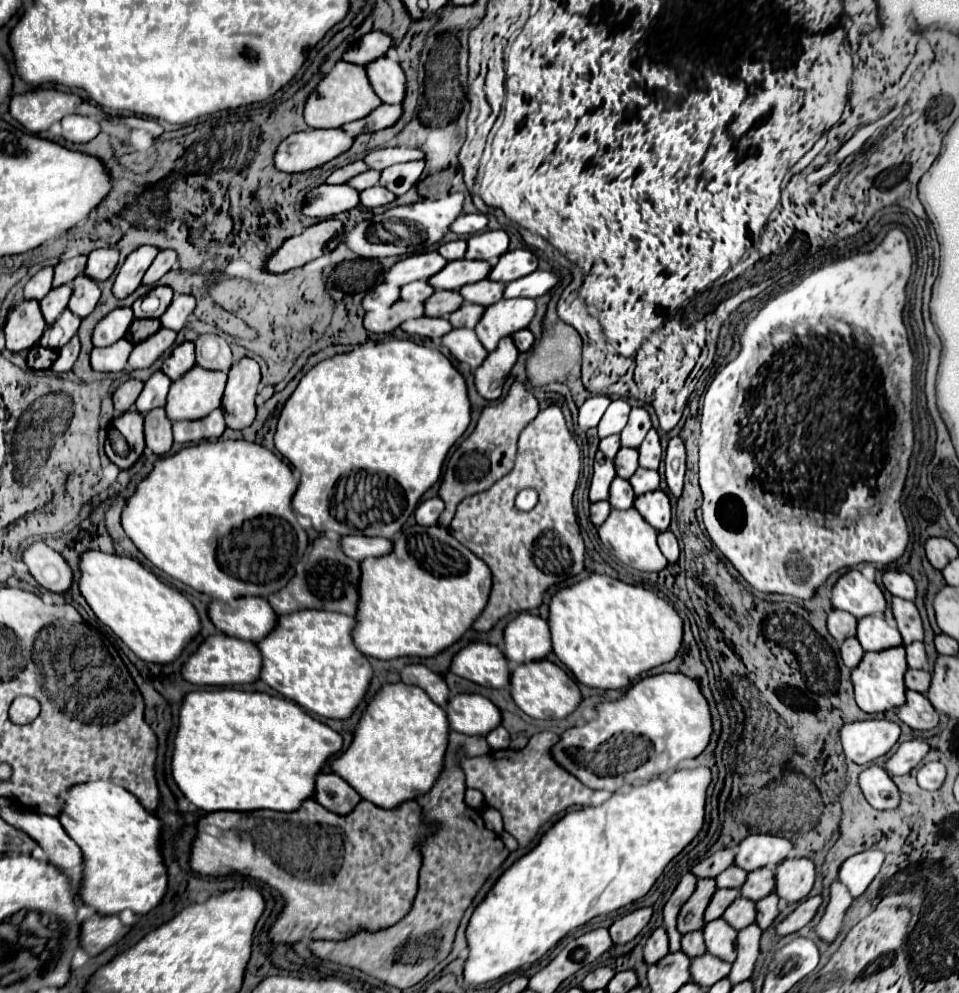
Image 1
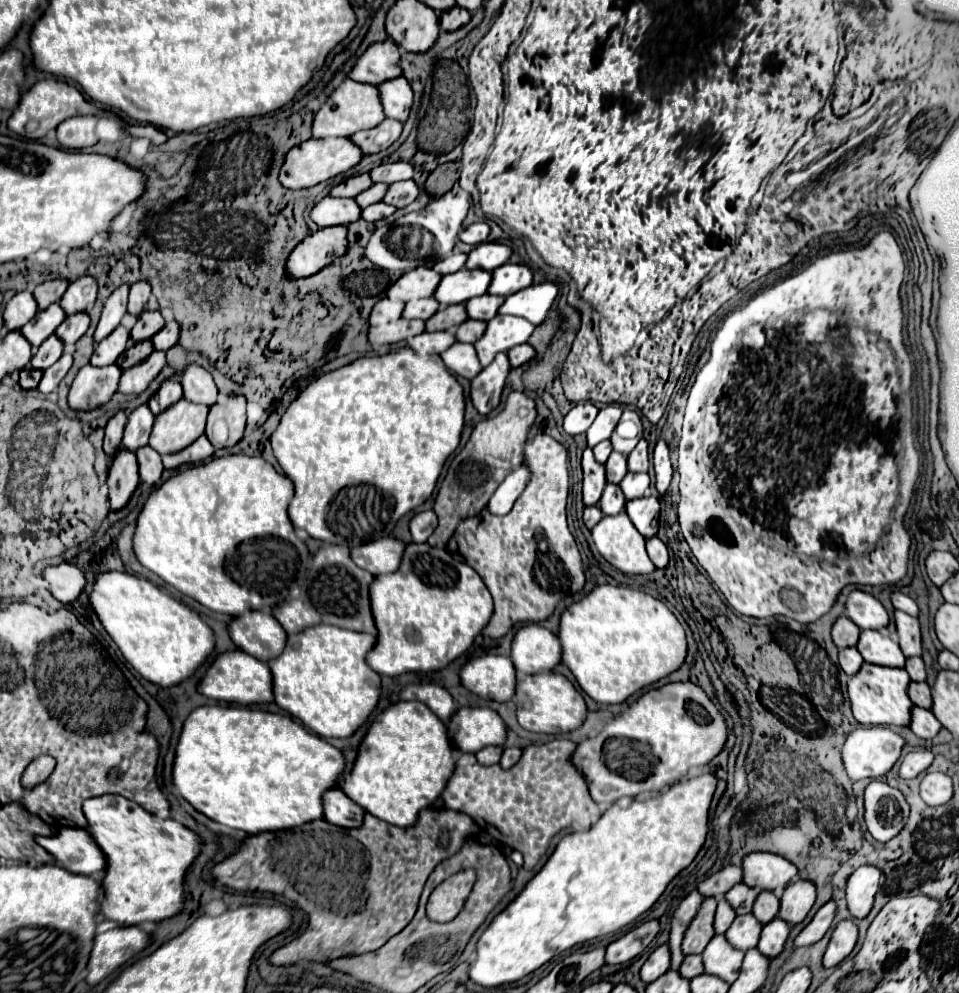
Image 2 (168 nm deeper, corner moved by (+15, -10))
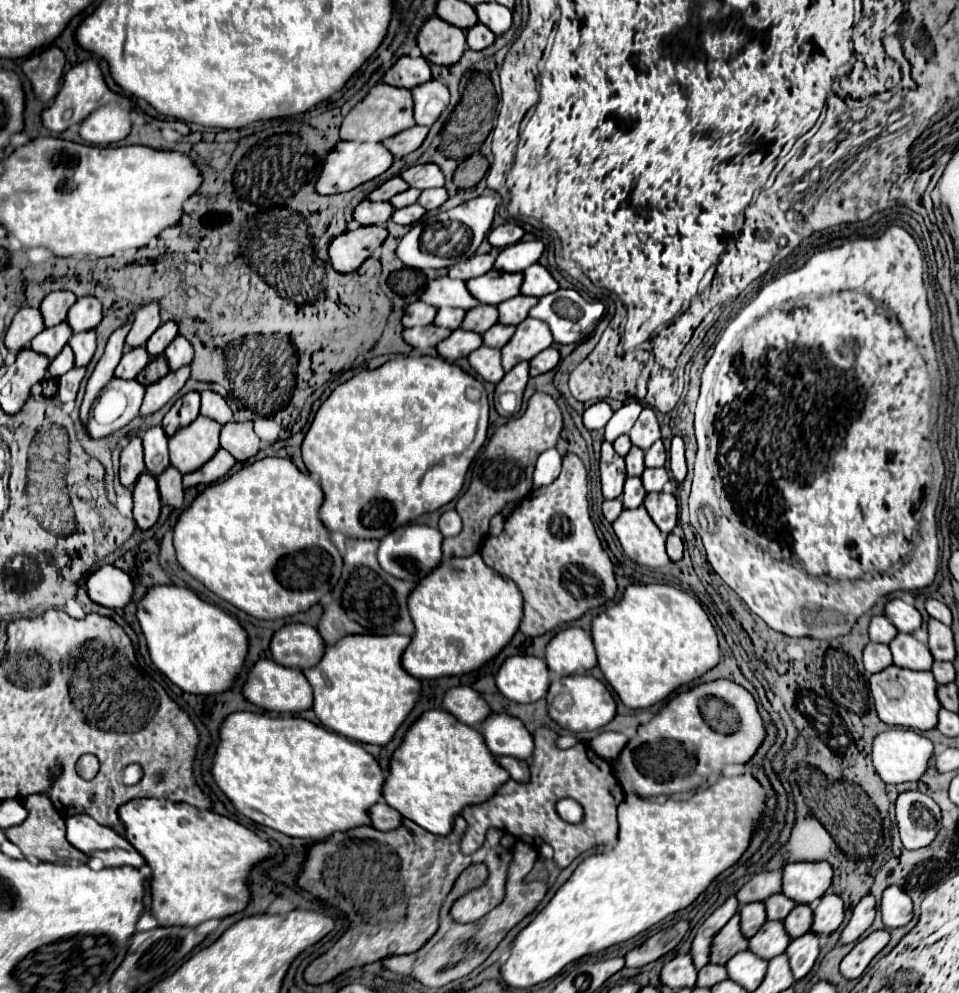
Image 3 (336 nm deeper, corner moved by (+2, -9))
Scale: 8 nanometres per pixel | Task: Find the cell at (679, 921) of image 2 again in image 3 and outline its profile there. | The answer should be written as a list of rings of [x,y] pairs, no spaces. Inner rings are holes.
[[[729,897],[697,931],[695,939],[693,939],[693,947],[691,947],[691,957],[697,969],[703,969],[709,963],[709,953],[711,953],[711,943],[715,939],[715,935],[725,927],[725,923],[739,913],[741,903],[737,901],[737,897]]]

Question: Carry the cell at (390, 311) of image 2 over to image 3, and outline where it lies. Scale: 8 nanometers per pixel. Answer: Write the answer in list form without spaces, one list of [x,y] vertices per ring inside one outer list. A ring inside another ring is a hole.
[[[417,300],[407,306],[405,315],[402,316],[401,322],[405,329],[413,327],[426,327],[433,323],[437,309],[435,307]]]

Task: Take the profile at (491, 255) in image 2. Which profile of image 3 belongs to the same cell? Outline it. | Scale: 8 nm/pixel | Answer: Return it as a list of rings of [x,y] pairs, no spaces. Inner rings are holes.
[[[519,241],[511,247],[505,247],[499,251],[499,257],[495,261],[497,271],[507,271],[507,273],[523,273],[527,267],[535,265],[545,251],[543,241]]]

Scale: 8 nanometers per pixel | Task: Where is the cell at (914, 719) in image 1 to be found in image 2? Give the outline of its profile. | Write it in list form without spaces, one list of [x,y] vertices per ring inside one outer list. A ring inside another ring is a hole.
[[[912,708],[910,710],[910,730],[924,740],[930,740],[938,734],[938,730],[942,728],[942,724],[934,718],[934,714],[930,710],[924,708]]]

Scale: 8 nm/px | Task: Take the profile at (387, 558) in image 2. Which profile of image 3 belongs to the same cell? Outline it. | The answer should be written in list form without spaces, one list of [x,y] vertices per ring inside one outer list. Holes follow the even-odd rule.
[[[411,523],[411,525],[403,525],[397,527],[395,531],[391,531],[379,547],[379,565],[393,577],[397,579],[405,579],[405,581],[419,581],[425,579],[433,569],[437,569],[443,561],[443,551],[441,551],[441,543],[443,543],[443,533],[437,527],[429,527],[429,525],[419,525],[419,523]]]

